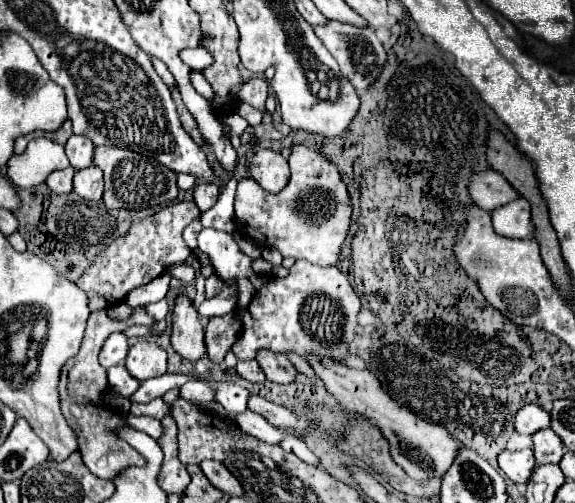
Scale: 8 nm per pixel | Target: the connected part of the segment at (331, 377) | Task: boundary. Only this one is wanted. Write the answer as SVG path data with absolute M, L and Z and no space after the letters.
M317 354L305 356L305 360L315 370L317 378L323 380L325 388L337 398L337 402L345 410L357 412L357 414L369 418L371 422L375 422L381 428L383 436L389 440L393 460L411 478L427 480L427 478L433 478L433 476L443 476L449 470L449 466L457 458L463 444L459 440L455 440L449 432L445 432L441 426L429 424L429 422L417 418L415 414L411 414L407 408L393 402L383 392L383 388L379 386L379 380L369 370L355 370L341 360L333 360L333 358L327 358L327 356L325 356L325 360L317 360Z

